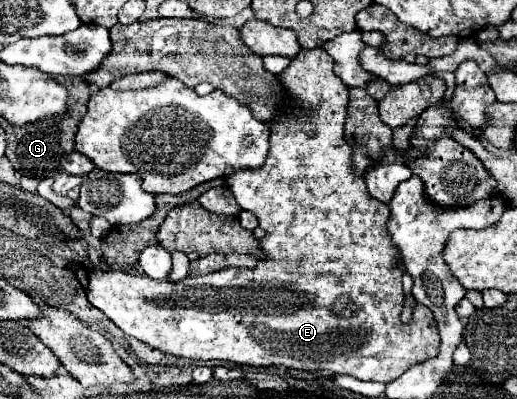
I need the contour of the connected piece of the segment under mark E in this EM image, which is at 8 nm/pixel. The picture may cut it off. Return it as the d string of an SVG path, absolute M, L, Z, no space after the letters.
M311 48L311 50L301 50L295 60L291 60L289 68L279 76L281 82L287 88L287 94L295 98L295 106L301 110L301 116L297 118L283 118L281 122L277 120L271 128L271 140L269 140L269 154L267 160L261 168L257 170L239 170L227 178L227 186L231 188L237 204L243 210L251 210L259 226L265 230L265 238L261 238L261 250L265 258L257 262L253 270L249 268L221 268L217 272L209 272L205 276L187 276L181 282L169 282L169 280L153 280L147 276L131 276L125 272L91 272L89 274L89 288L87 288L87 298L89 302L99 308L107 318L111 318L125 334L161 350L173 356L181 356L187 360L227 360L235 362L241 366L287 366L295 370L311 370L311 372L321 372L325 370L327 374L349 374L357 380L373 380L373 382L393 382L399 378L405 370L411 366L431 360L439 354L439 326L435 326L435 316L427 306L415 302L415 312L409 324L403 324L400 315L402 312L405 294L402 287L401 266L399 266L399 250L391 244L391 238L387 236L387 220L389 220L389 208L387 204L375 200L365 186L365 180L351 170L351 146L345 144L343 140L343 124L345 124L345 114L347 114L347 94L349 88L335 78L333 72L333 62L331 56L323 48Z

